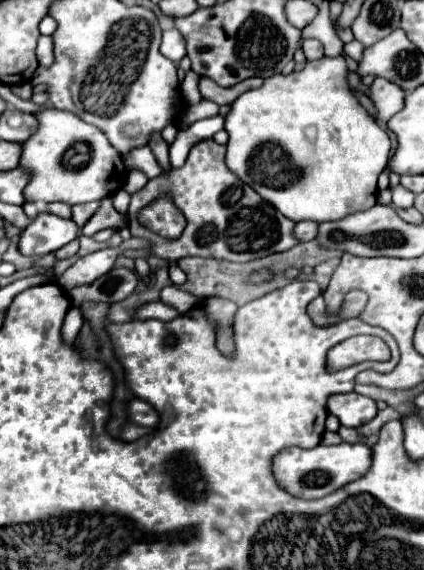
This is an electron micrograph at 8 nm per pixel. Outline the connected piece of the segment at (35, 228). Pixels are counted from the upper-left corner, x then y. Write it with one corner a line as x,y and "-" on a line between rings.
39,213
29,223
29,227
21,233
21,237
19,237
19,253
27,255
27,257
43,257
47,253
55,253
57,249
61,249
63,245
73,241
77,237
77,231
79,231
79,227
71,219
61,219
61,217
51,215
51,213

